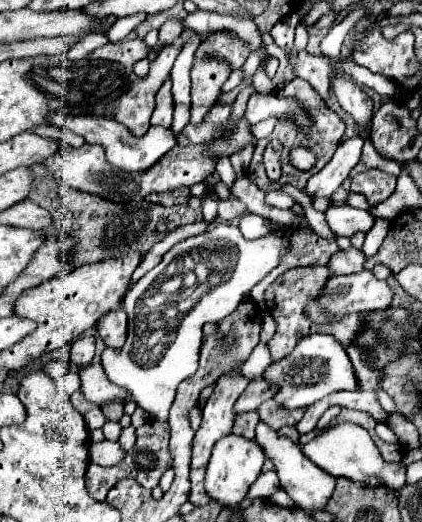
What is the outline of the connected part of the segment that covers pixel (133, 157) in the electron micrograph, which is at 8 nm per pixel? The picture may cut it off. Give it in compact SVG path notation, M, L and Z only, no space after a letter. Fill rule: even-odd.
M57 111L57 115L53 115L53 123L51 125L57 125L57 127L65 127L81 137L85 137L87 143L93 143L93 145L99 145L105 149L105 157L107 157L107 163L121 169L121 171L127 171L127 173L141 173L141 171L147 171L149 167L153 167L165 153L169 153L177 141L175 141L175 135L171 129L165 129L165 127L149 127L149 131L141 137L133 135L125 125L117 123L117 121L109 121L109 119L97 119L95 115L73 115L73 119L65 119L65 115L61 111Z

